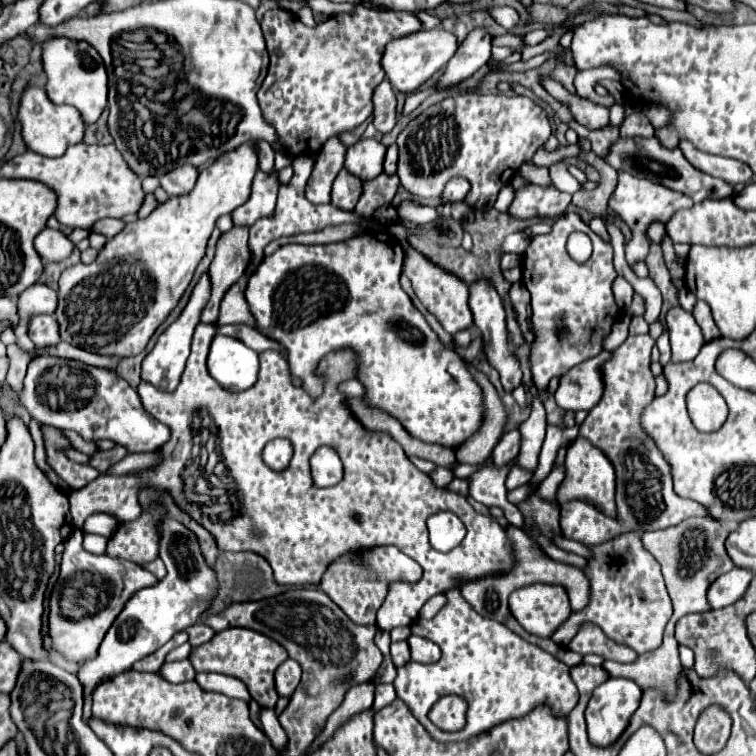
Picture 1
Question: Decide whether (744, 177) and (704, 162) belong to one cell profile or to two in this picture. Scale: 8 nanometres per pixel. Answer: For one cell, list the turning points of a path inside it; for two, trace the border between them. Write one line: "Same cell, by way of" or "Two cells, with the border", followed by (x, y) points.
Same cell, by way of (724, 174)

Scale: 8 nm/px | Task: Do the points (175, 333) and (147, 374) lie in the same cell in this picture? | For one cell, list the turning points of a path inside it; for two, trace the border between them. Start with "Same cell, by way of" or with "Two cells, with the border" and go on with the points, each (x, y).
Same cell, by way of (164, 354), (151, 361)

